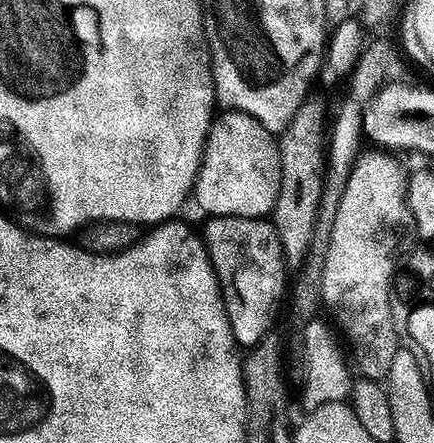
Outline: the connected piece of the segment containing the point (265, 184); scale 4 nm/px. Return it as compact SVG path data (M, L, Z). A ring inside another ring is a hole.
M225 110L214 117L205 141L205 151L201 157L201 167L195 183L195 202L202 206L206 215L243 216L244 218L265 218L272 215L273 205L281 187L281 148L278 139L270 130L263 128L259 120Z

